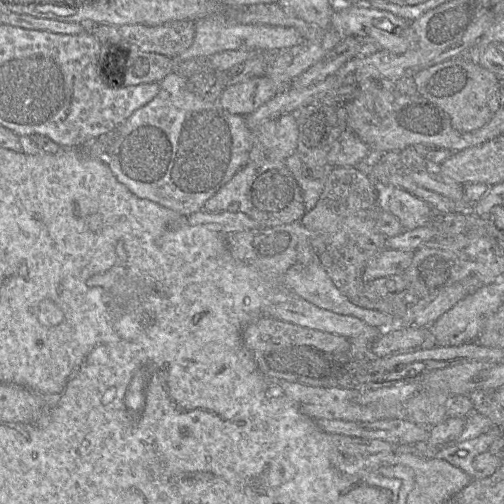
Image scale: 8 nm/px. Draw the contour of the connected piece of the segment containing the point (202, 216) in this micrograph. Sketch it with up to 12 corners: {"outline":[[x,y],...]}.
{"outline":[[199,211],[188,215],[190,225],[224,233],[261,227],[239,212]]}

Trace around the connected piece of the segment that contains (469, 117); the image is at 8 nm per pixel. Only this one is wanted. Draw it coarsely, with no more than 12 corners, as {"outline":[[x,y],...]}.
{"outline":[[463,57],[414,74],[460,132],[500,109],[499,78]]}

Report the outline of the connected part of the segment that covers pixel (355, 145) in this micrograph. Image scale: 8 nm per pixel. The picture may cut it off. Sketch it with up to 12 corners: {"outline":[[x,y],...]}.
{"outline":[[351,130],[331,147],[329,167],[364,163],[370,148]]}

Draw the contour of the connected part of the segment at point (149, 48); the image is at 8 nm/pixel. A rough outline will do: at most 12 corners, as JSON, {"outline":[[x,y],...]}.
{"outline":[[196,21],[118,27],[143,52],[176,59],[193,43]]}

